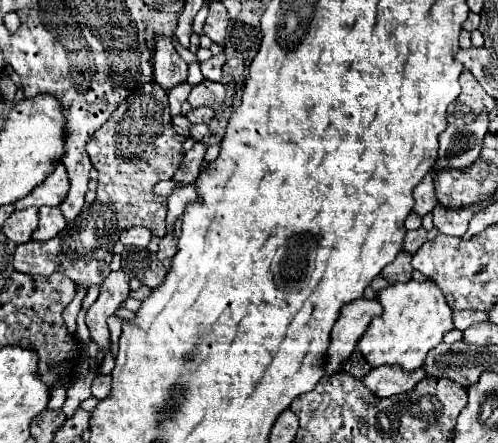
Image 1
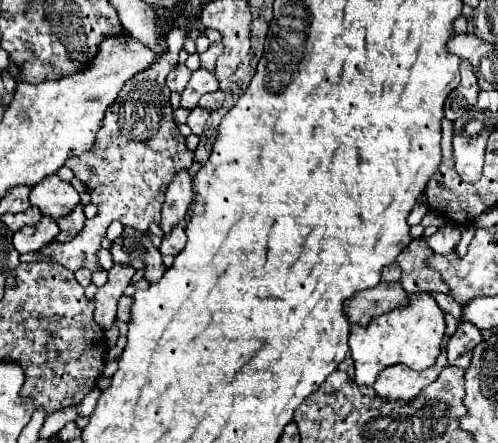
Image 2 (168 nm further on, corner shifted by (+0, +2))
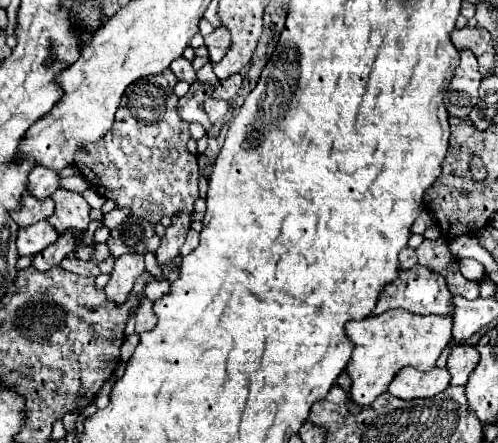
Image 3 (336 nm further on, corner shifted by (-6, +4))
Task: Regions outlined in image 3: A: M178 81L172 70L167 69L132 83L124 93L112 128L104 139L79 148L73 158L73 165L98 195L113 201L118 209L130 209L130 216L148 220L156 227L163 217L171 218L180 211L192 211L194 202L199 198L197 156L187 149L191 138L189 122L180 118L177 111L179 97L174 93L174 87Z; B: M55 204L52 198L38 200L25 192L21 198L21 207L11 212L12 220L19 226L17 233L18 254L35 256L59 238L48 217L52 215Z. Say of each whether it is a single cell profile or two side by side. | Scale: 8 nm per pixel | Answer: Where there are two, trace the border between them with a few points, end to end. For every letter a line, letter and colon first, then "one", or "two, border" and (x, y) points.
A: one
B: two, border (46, 220), (43, 219), (19, 228)

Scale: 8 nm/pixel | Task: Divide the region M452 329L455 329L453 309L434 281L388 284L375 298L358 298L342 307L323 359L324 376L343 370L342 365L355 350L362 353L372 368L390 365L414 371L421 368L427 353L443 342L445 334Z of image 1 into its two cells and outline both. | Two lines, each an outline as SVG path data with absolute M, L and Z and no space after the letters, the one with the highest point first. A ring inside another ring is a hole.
M434 281L391 283L378 291L376 298L382 305L382 314L372 319L355 347L372 368L390 365L406 371L419 369L427 353L444 341L445 334L455 329L453 309Z
M358 298L342 307L330 334L328 348L323 359L324 376L328 377L343 370L358 340L364 335L375 316L382 314L382 305L377 298Z

